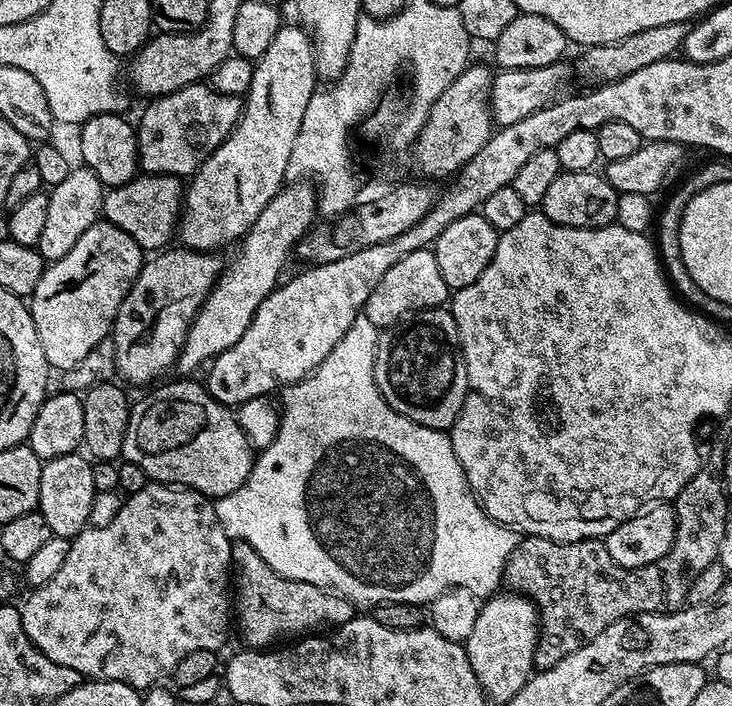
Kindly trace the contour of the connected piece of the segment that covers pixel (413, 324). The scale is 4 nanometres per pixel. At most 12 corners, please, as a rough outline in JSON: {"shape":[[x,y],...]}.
{"shape":[[451,311],[383,329],[374,374],[398,414],[451,429],[468,393]]}

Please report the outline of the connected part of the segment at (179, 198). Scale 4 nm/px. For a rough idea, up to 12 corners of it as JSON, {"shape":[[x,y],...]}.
{"shape":[[138,174],[105,191],[102,216],[145,253],[167,249],[181,177]]}

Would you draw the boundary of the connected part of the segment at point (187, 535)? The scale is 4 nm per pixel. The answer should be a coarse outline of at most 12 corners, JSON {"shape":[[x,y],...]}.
{"shape":[[150,482],[20,608],[82,678],[147,690],[234,604],[215,503]]}

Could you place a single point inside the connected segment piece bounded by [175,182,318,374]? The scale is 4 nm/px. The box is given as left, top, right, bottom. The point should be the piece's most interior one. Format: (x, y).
(247, 280)

